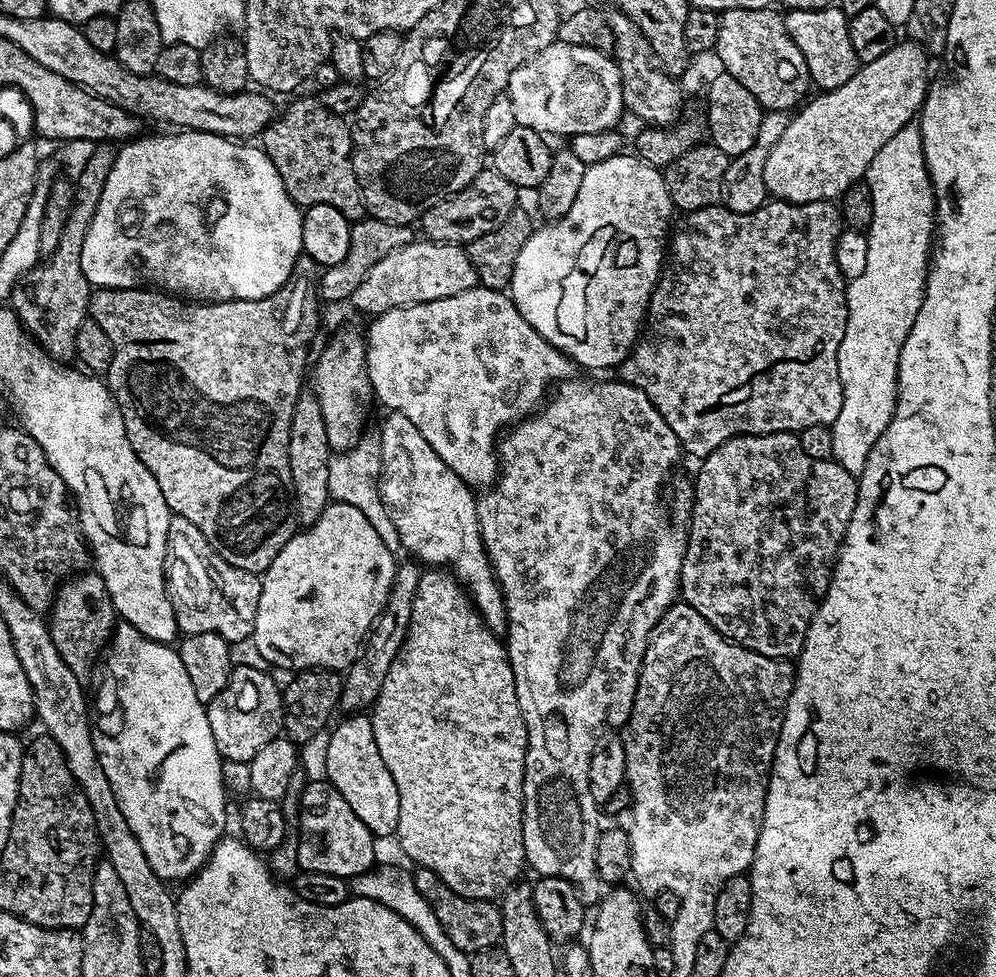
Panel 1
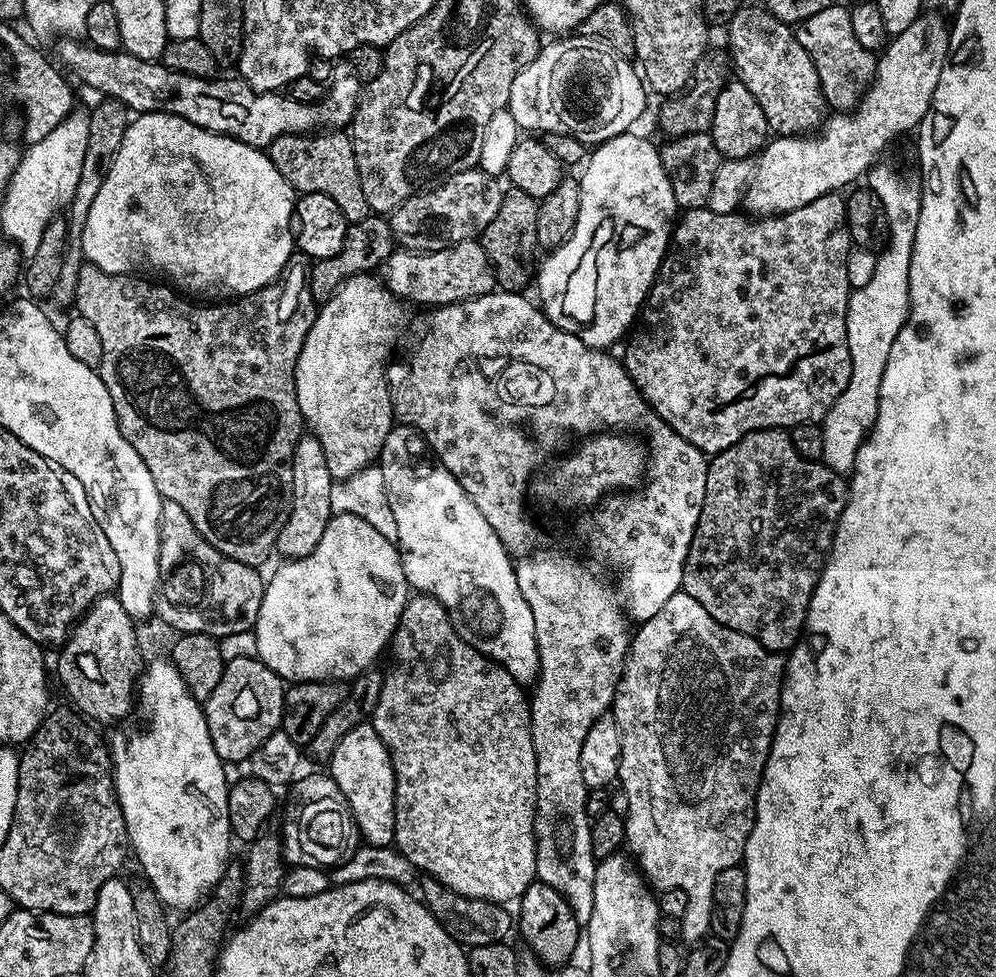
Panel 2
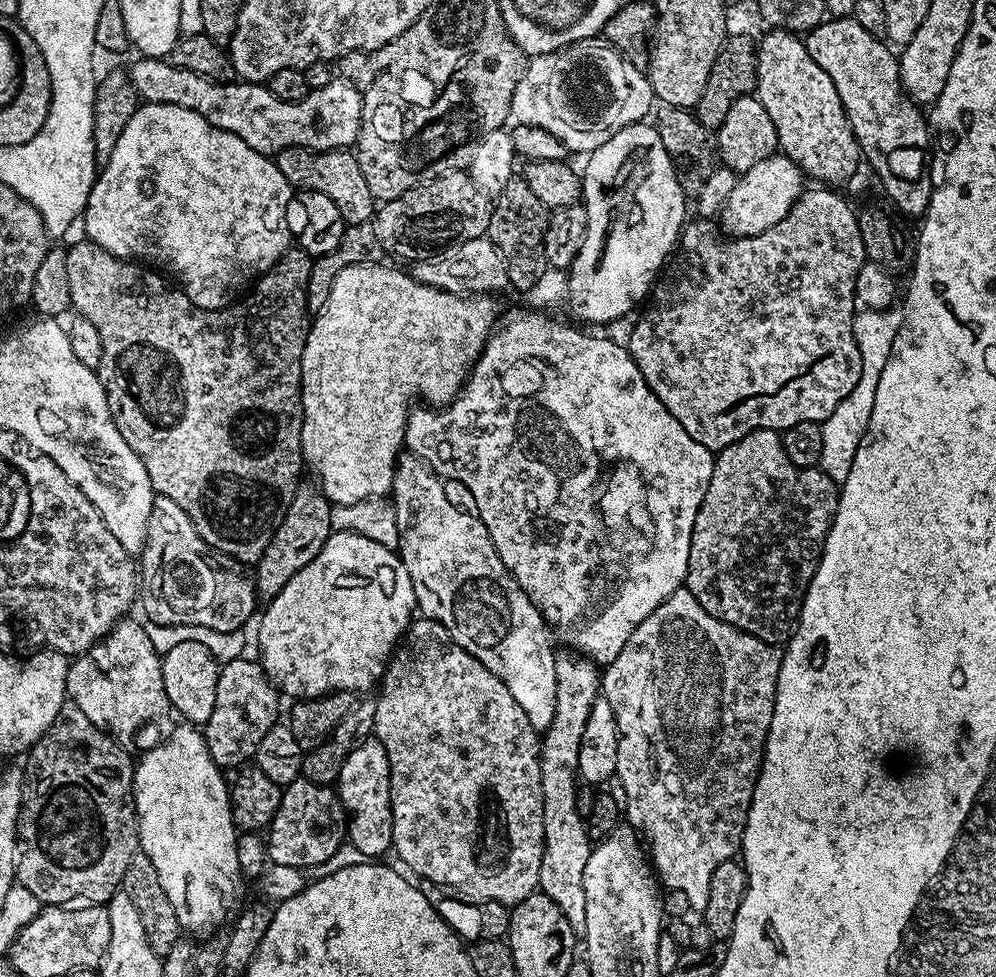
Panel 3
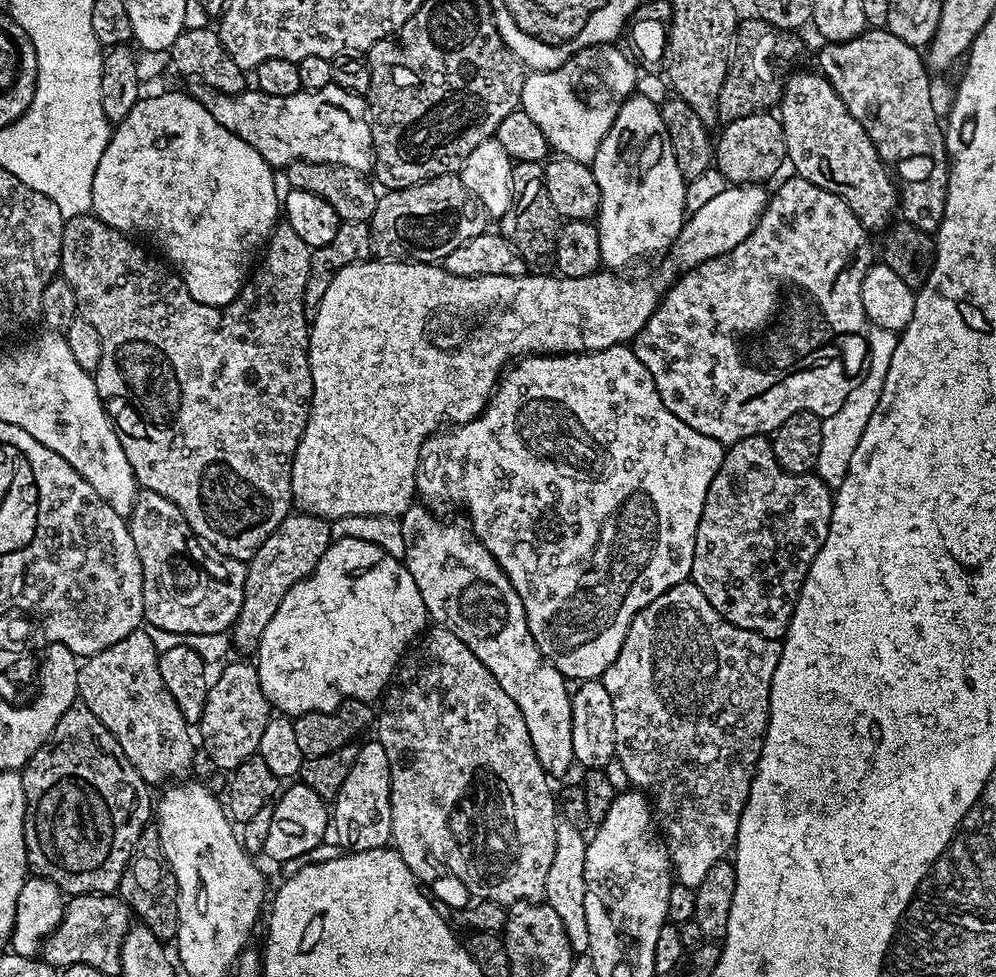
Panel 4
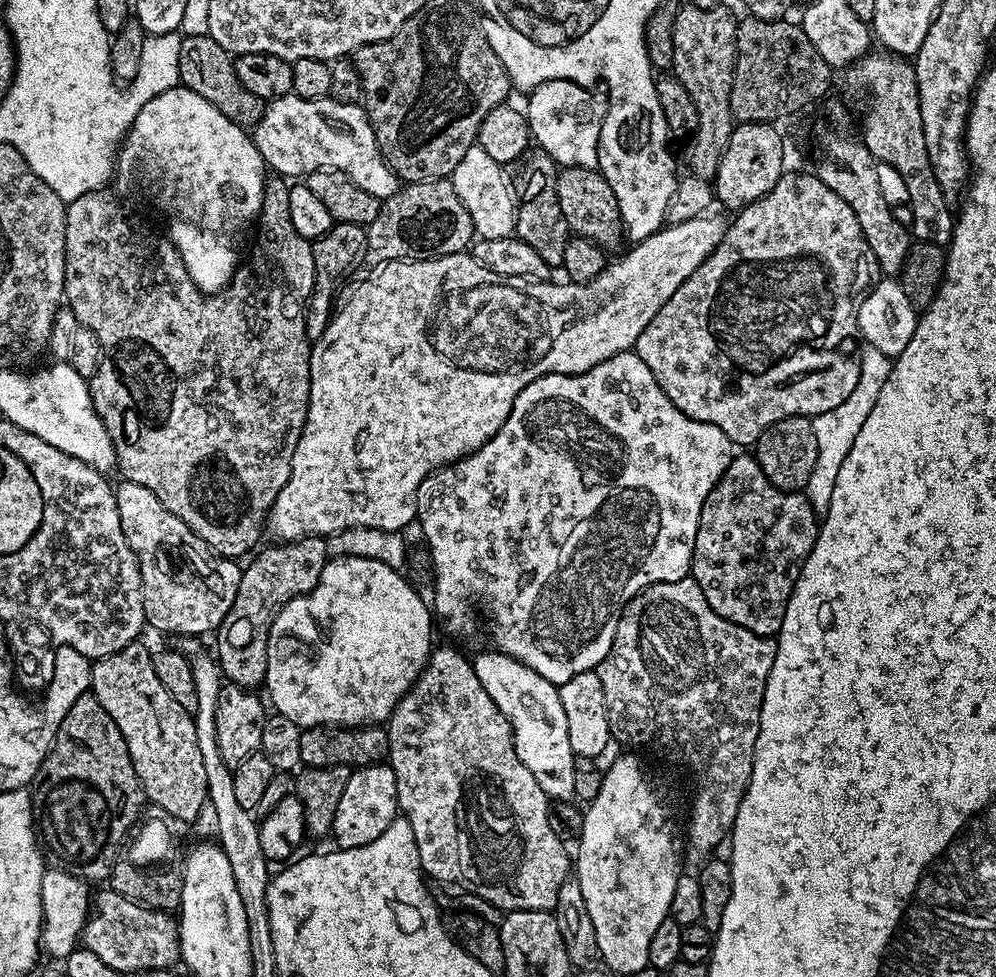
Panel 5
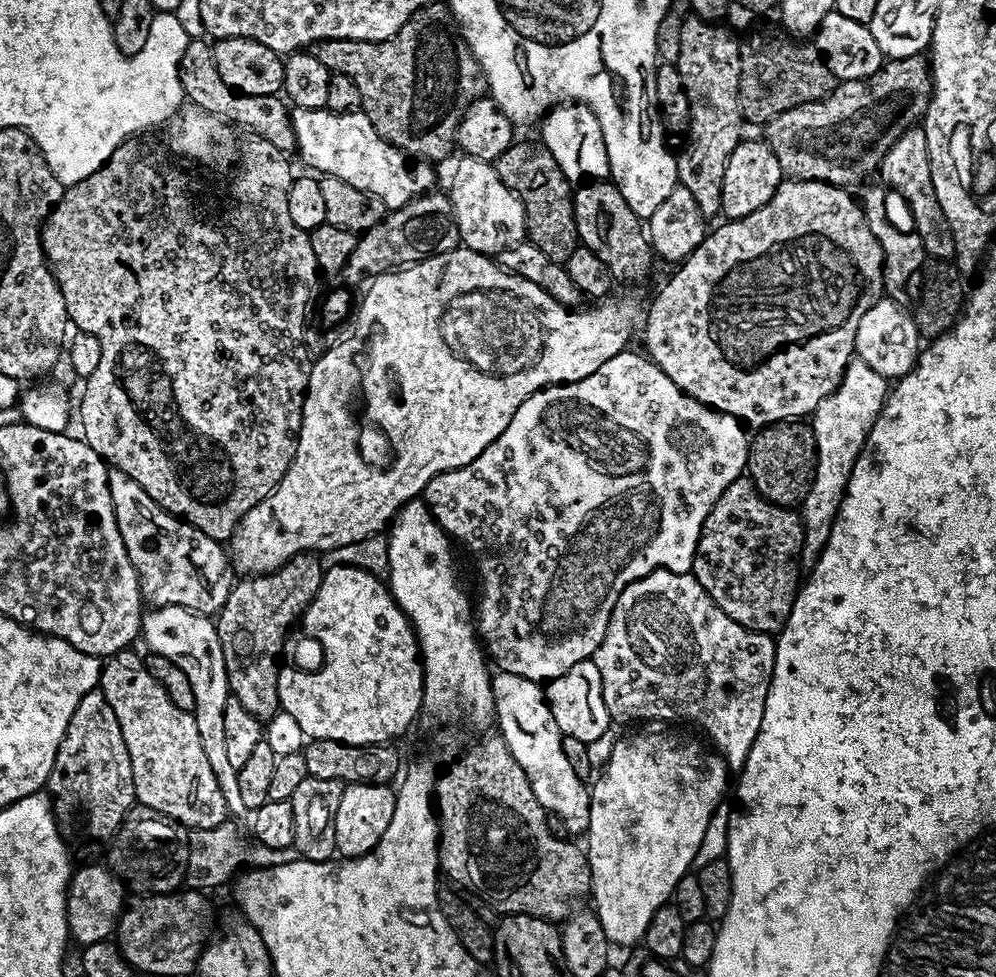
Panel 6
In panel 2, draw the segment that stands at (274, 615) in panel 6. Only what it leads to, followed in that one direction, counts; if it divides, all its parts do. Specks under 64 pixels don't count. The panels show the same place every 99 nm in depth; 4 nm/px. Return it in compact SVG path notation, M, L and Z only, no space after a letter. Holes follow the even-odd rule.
M311 434L301 436L292 459L292 509L286 526L282 526L282 534L278 534L276 539L277 553L281 552L284 558L295 558L310 554L314 546L318 546L333 517L330 510L333 483L330 466L326 466L326 450L322 450L322 442L318 442L318 438Z

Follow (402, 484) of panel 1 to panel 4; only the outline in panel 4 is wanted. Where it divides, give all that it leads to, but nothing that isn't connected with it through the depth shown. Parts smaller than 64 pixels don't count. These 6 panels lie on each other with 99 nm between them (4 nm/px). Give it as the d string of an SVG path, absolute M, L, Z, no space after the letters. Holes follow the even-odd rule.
M413 502L399 517L400 529L406 542L404 560L410 574L422 594L422 602L428 607L429 617L439 627L450 630L466 642L466 646L494 674L498 686L514 698L518 710L522 710L522 718L526 718L526 730L530 730L530 742L534 746L534 754L549 777L564 776L574 768L572 759L572 697L569 681L553 664L547 663L544 655L538 650L534 638L530 634L530 626L526 622L526 610L522 606L522 598L514 590L514 586L506 578L506 574L498 566L498 562L472 535L467 527L455 528L448 524L443 528L436 524L436 516L423 503Z

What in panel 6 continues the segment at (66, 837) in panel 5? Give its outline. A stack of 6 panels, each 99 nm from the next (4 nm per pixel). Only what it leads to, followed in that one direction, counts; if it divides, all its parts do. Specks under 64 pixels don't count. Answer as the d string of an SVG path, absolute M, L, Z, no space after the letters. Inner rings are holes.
M100 691L88 692L78 702L78 710L74 710L58 746L46 791L61 833L73 845L84 844L88 852L94 851L96 844L107 845L112 841L120 823L137 803L130 754L118 718L114 718L110 702Z

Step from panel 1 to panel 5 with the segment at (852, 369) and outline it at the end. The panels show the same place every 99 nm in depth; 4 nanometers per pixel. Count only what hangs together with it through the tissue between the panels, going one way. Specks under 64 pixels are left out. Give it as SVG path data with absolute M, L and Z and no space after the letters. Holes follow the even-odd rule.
M864 344L859 349L859 353L859 378L852 393L832 410L822 412L811 419L814 434L817 435L818 458L807 483L806 499L820 514L827 512L830 494L834 492L834 486L838 480L838 470L842 470L842 462L846 462L850 448L854 446L854 438L858 438L858 431L862 430L862 422L866 422L874 402L880 399L880 390L884 384L887 384L888 375L894 366L889 357L884 356L880 350L869 344Z

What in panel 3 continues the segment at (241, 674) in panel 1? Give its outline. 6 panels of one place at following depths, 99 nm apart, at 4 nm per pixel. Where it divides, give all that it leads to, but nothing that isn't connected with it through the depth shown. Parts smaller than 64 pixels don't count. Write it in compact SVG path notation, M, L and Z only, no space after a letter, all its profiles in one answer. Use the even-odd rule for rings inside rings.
M248 659L231 660L229 664L221 667L214 714L210 714L210 722L202 728L202 735L208 752L212 755L212 761L224 770L236 770L247 765L255 757L259 742L278 720L278 689L265 674L264 665L255 659Z

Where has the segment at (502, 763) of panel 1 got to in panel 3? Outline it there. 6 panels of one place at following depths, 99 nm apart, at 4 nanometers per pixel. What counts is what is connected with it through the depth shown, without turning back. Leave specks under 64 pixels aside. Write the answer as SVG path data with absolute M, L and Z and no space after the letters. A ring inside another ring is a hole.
M427 618L413 619L408 625L408 631L402 637L402 643L392 653L392 659L388 661L388 668L384 672L384 678L379 685L378 693L375 697L376 713L374 714L374 726L376 727L374 736L380 741L381 746L386 750L386 758L390 766L390 802L392 803L392 848L394 852L400 855L400 860L405 864L403 867L409 873L417 872L420 876L425 876L428 880L433 880L436 884L449 884L452 888L457 888L461 892L461 897L467 898L472 902L483 902L485 900L493 900L505 906L514 906L522 898L526 898L531 892L537 891L540 882L540 867L542 866L542 854L544 853L544 799L542 798L542 774L540 773L540 746L541 737L534 730L534 726L530 726L530 718L526 718L526 710L522 710L522 706L518 706L518 702L514 702L514 694L510 694L510 690L506 690L506 686L501 680L495 676L490 670L486 670L486 666L482 666L482 662L478 662L478 658L474 658L474 654L470 654L466 650L462 650L462 646L458 646L458 642L454 642L454 638L450 638L450 634L446 630L446 626L442 626L437 620Z

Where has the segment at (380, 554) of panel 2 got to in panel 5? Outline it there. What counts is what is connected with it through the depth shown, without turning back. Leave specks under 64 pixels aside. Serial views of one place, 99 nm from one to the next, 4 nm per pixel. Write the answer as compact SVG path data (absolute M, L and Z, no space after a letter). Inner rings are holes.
M338 556L329 559L322 570L322 578L318 578L318 586L314 590L296 596L274 618L268 635L268 665L264 675L264 684L268 688L267 699L277 713L296 723L300 730L314 726L339 726L342 728L358 728L370 724L383 725L391 716L398 702L412 688L424 671L428 657L432 655L434 641L432 641L432 620L434 612L431 607L424 605L422 597L416 593L416 588L404 577L403 571L391 568L386 562L378 562L374 558L354 558L353 556Z

